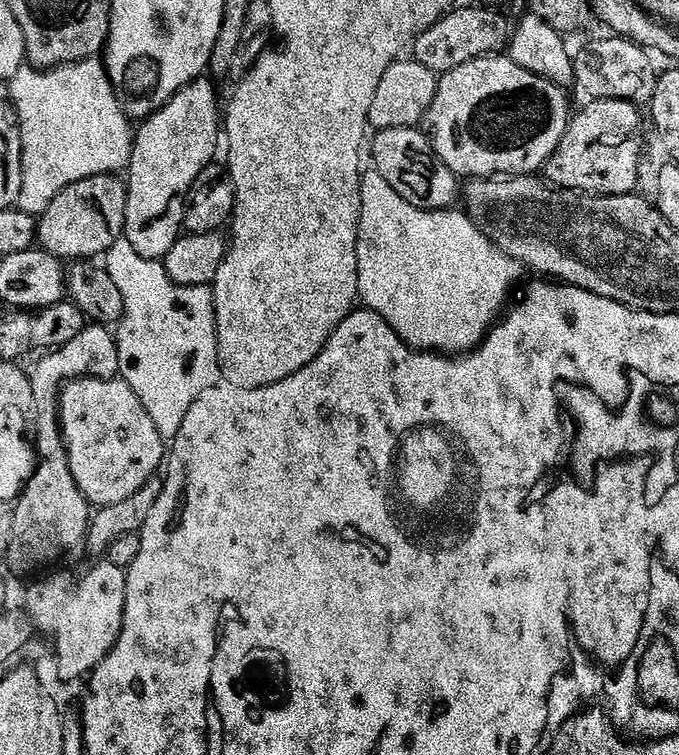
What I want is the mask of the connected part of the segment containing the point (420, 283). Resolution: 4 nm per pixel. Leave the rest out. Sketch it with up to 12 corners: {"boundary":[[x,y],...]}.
{"boundary":[[467,215],[360,228],[359,299],[467,353],[522,264]]}

